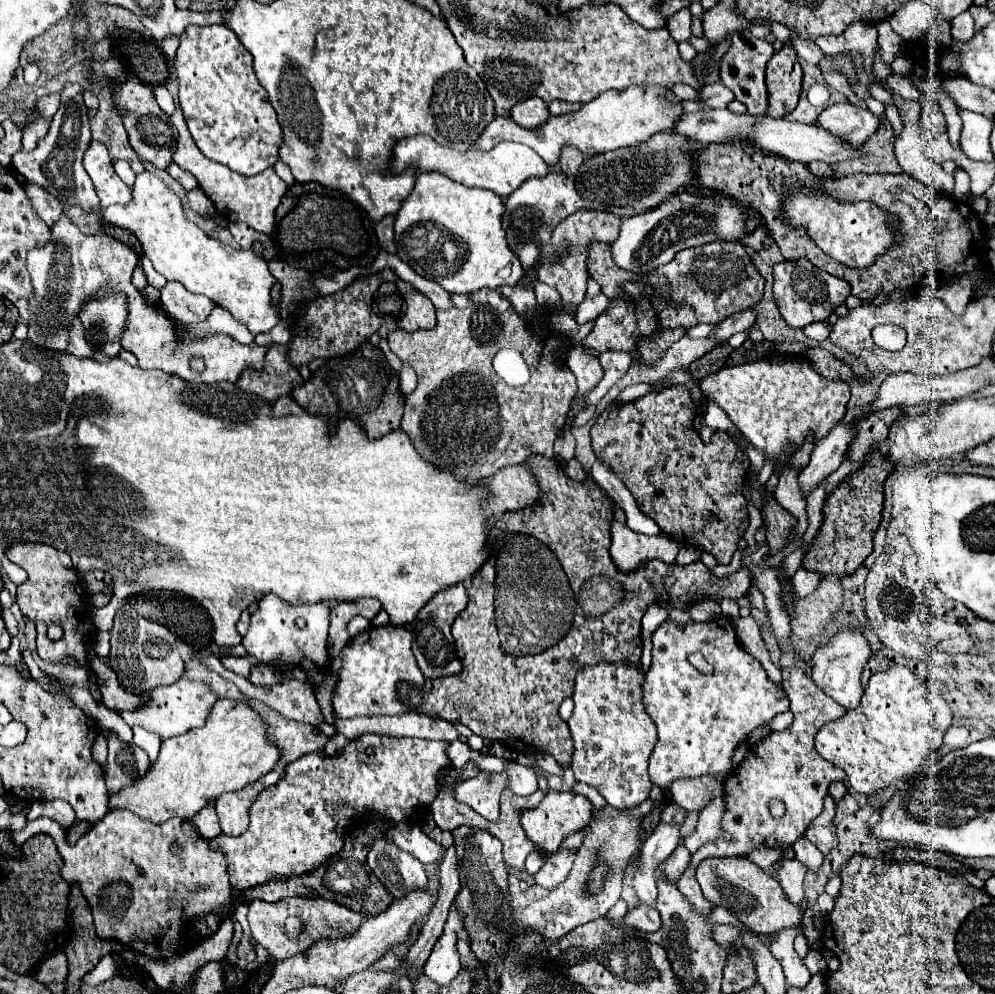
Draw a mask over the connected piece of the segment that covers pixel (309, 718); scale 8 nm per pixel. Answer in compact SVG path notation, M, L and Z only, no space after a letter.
M213 653L205 657L205 663L217 673L221 673L225 679L233 681L247 697L267 703L271 709L279 711L283 717L305 721L305 723L325 723L325 717L321 715L313 689L311 685L307 685L307 681L289 681L285 685L275 683L269 687L255 687L241 675L225 669L223 663Z

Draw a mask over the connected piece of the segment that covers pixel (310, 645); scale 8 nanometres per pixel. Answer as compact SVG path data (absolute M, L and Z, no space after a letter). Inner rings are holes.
M265 595L259 601L259 609L251 615L249 631L243 637L243 647L249 655L257 657L259 661L273 661L281 659L287 663L293 663L297 667L303 667L309 675L309 681L313 685L319 685L325 677L325 671L329 669L329 655L327 655L327 627L329 627L329 607L325 603L313 603L313 605L291 605L283 601L277 595ZM295 619L305 619L305 629L299 629Z

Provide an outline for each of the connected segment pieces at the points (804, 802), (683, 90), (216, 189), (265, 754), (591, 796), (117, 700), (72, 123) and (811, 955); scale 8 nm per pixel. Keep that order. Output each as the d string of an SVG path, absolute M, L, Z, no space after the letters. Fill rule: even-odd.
M787 667L781 669L783 673L783 689L791 701L791 711L795 711L795 721L789 729L781 733L771 733L763 741L751 747L745 761L741 761L737 767L733 767L725 777L725 813L721 819L723 831L729 831L735 837L733 841L715 839L707 845L701 845L689 861L689 867L681 875L681 881L677 883L677 889L683 891L683 897L691 903L691 907L707 915L713 911L713 903L707 901L695 881L695 867L707 859L707 857L745 857L751 849L759 849L759 845L767 847L779 847L785 849L793 845L809 827L809 823L823 811L823 799L827 797L827 789L833 781L843 781L845 773L843 769L835 767L833 763L819 757L815 751L813 737L817 731L831 721L837 721L845 715L845 709L827 697L799 667ZM781 799L785 803L785 815L773 817L769 811L769 801Z
M677 84L673 86L672 91L681 100L699 100L698 91L687 84Z
M177 107L175 113L171 115L171 123L179 131L179 139L177 139L177 147L175 147L175 153L173 153L173 161L179 167L183 167L185 171L195 175L195 179L199 181L199 187L213 201L217 213L221 213L227 221L245 221L249 227L257 229L259 233L271 235L275 231L277 205L281 202L281 195L285 195L288 189L285 181L275 173L275 169L265 169L263 173L253 175L253 177L239 175L239 173L227 169L225 165L219 165L219 163L207 159L197 149L191 133L189 133L189 129L185 125L185 117L183 117L181 107Z
M219 699L203 727L163 741L159 759L147 775L133 787L111 795L109 809L129 809L151 823L165 823L171 817L191 819L221 793L239 791L263 773L269 773L279 757L279 747L269 741L265 721L251 705L235 699Z
M577 782L572 790L575 791L575 793L579 793L587 797L593 804L596 811L607 805L607 802L603 796L601 796L594 787L591 787L585 783Z
M43 543L13 545L11 549L7 549L5 555L11 563L15 563L27 571L27 581L17 587L17 605L19 605L21 613L37 625L37 653L39 653L39 657L45 661L59 661L69 655L77 657L77 661L81 661L87 669L91 669L97 675L103 703L117 713L121 713L125 709L133 711L137 705L141 705L145 697L127 693L117 683L113 669L109 665L103 665L95 657L95 653L85 645L85 635L81 633L79 627L93 629L93 623L91 623L89 611L83 607L83 601L77 593L77 589L81 589L81 579L79 579L79 573L73 569L71 557L65 551L59 551L59 549L55 549L51 545L43 545ZM53 623L63 627L63 637L59 641L51 641L47 637L47 629Z
M65 83L63 91L61 91L61 105L51 121L49 133L43 139L39 139L35 151L23 153L23 149L21 149L17 155L13 155L13 165L27 181L41 185L43 189L47 189L55 199L59 199L67 207L79 205L85 211L87 209L97 211L97 209L101 209L99 197L93 189L93 183L91 183L87 171L83 169L83 153L85 153L87 145L91 143L91 129L89 129L89 119L87 119L87 107L83 103L83 92L84 89L81 89L81 85Z
M809 951L807 957L803 960L812 975L827 970L827 964L820 952Z

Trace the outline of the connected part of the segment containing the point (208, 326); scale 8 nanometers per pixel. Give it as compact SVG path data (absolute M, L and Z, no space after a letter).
M215 307L213 313L209 315L209 319L201 325L183 325L179 323L185 331L189 331L191 339L201 339L205 335L212 335L213 333L227 333L231 335L235 340L239 341L241 344L249 344L254 342L255 336L253 336L249 329L237 321L227 309L223 307Z

